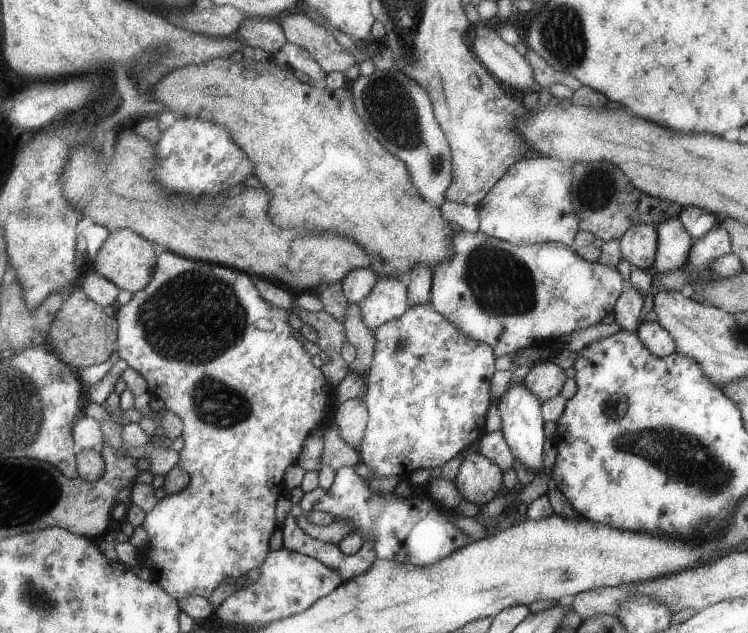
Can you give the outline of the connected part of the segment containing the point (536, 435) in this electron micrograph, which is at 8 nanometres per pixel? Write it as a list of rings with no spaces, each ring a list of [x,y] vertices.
[[[524,380],[510,384],[497,402],[502,422],[501,432],[511,447],[512,454],[526,468],[534,470],[535,475],[538,475],[544,466],[546,434],[544,434],[545,422],[542,418],[541,404],[539,396],[534,391],[528,390],[528,386],[524,386]]]

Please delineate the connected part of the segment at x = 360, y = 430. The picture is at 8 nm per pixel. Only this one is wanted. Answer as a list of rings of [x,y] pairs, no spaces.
[[[348,399],[338,403],[334,410],[333,421],[338,426],[340,438],[354,450],[359,451],[368,424],[368,410],[364,399]]]

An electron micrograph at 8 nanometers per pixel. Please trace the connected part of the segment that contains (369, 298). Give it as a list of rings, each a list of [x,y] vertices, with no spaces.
[[[377,278],[372,292],[362,299],[362,320],[371,330],[379,329],[387,322],[400,318],[411,308],[410,295],[402,278]]]

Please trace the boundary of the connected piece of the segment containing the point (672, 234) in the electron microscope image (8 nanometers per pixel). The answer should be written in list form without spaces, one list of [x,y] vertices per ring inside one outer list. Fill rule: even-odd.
[[[679,216],[660,222],[656,228],[658,250],[656,260],[649,270],[652,277],[684,268],[693,244],[692,236],[682,226]]]

